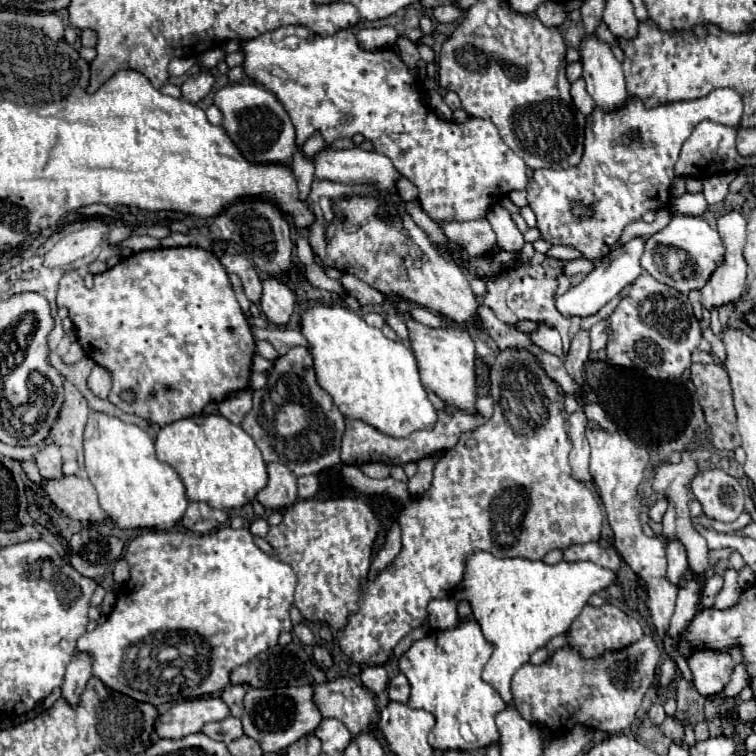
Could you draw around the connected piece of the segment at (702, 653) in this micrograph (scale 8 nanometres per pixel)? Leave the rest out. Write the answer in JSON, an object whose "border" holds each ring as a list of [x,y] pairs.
{"border":[[[697,648],[689,654],[687,664],[693,674],[693,688],[701,696],[713,696],[725,688],[735,666],[729,652]]]}

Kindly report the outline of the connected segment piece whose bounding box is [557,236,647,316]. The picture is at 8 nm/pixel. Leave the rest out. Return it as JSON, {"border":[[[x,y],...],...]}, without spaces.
{"border":[[[633,238],[627,244],[611,250],[577,286],[557,298],[557,310],[565,316],[591,316],[599,308],[603,308],[611,298],[615,298],[627,284],[631,284],[641,274],[641,256],[647,238]]]}

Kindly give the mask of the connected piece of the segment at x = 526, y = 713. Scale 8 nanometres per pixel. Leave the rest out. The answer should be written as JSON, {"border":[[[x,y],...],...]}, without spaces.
{"border":[[[643,636],[621,650],[607,650],[597,658],[583,658],[575,648],[563,646],[547,662],[539,666],[523,664],[525,668],[513,674],[513,698],[525,720],[545,722],[551,732],[581,724],[607,734],[621,734],[633,724],[645,692],[655,680],[659,654],[651,636]]]}

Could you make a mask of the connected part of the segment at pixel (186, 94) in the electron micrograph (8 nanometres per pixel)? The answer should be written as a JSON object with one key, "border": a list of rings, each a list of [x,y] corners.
{"border":[[[201,72],[195,76],[189,76],[183,86],[181,86],[181,96],[187,102],[199,102],[201,98],[205,98],[209,94],[213,86],[213,76],[209,72]]]}

